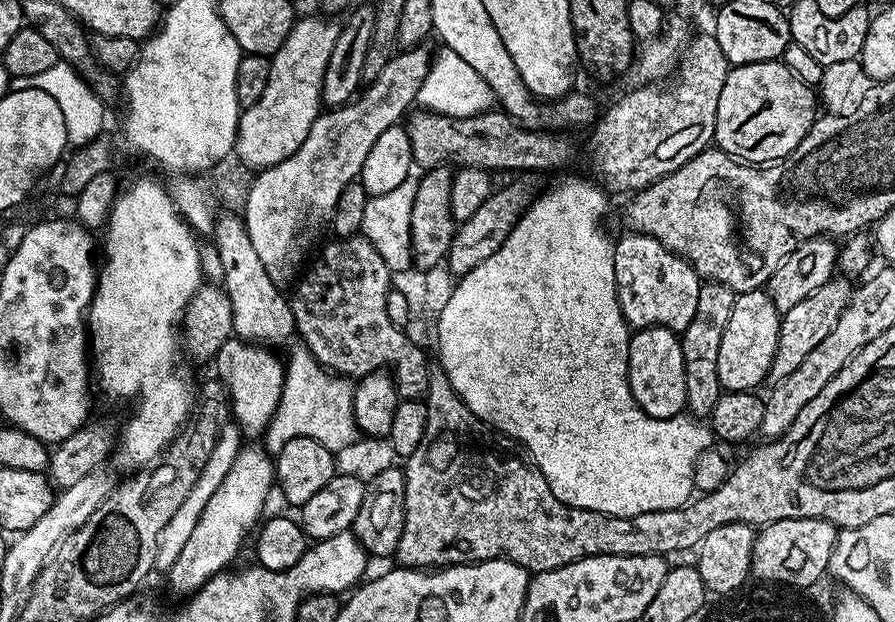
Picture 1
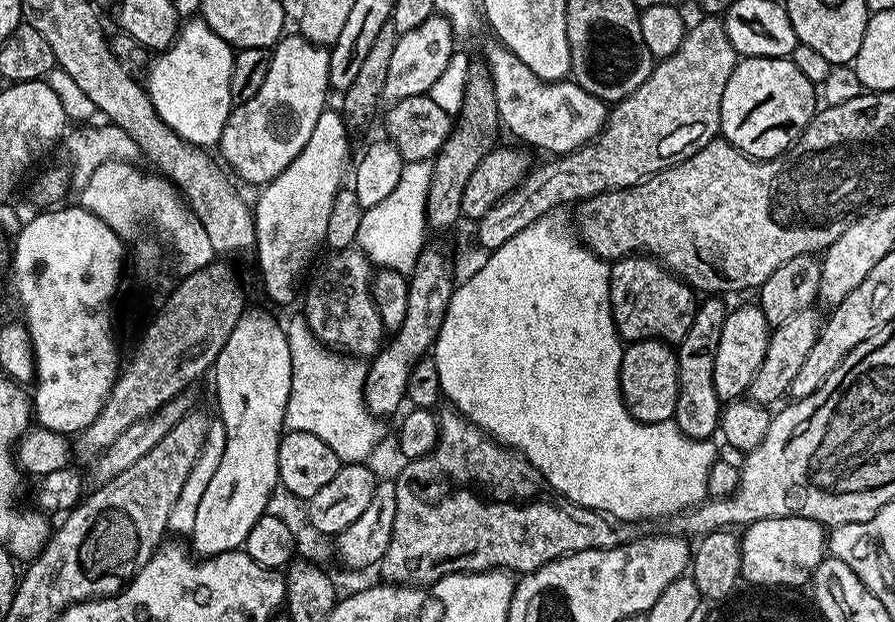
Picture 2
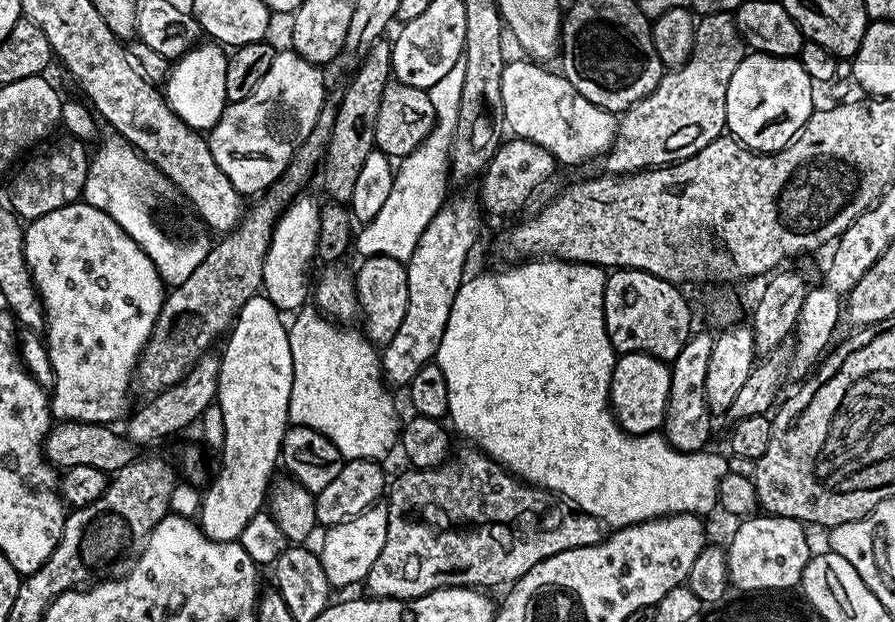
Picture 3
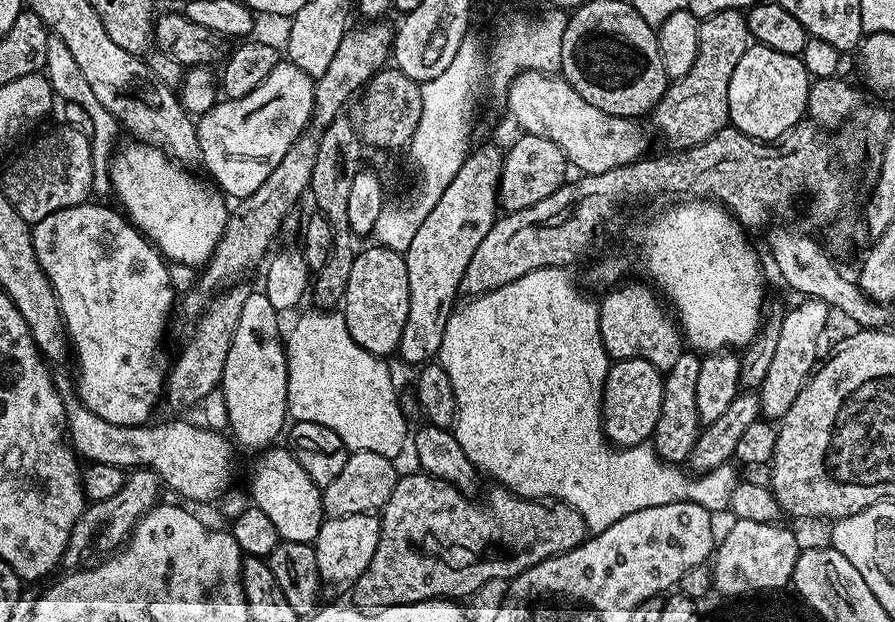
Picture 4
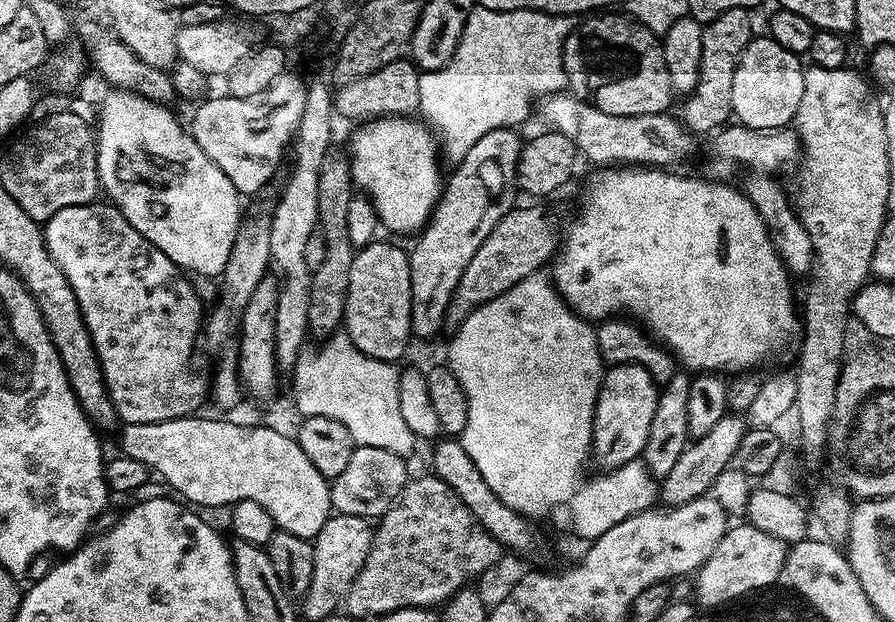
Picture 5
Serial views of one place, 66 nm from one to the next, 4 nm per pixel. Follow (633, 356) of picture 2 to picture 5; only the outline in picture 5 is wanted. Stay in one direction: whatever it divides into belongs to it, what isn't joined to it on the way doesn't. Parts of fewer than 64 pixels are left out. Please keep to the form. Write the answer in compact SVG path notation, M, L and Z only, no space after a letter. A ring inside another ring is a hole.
M614 364L605 371L604 381L600 384L600 393L598 394L598 402L594 410L594 422L592 423L591 455L594 457L594 464L596 460L597 466L600 467L597 469L621 468L643 453L646 446L646 434L650 434L650 422L654 419L654 406L658 406L659 397L660 392L654 378L650 378L650 374L646 374L646 370L642 366Z

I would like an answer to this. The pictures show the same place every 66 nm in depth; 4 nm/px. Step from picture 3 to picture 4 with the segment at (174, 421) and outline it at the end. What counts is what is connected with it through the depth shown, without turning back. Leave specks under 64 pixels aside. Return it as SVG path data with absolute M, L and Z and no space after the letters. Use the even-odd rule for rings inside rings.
M246 282L234 284L223 292L217 293L207 304L206 312L199 320L194 334L178 356L173 368L167 373L164 391L164 404L180 414L194 405L203 403L207 394L217 391L222 374L225 372L226 355L229 354L230 342L233 341L234 330L237 329L238 319L246 299L252 291Z

